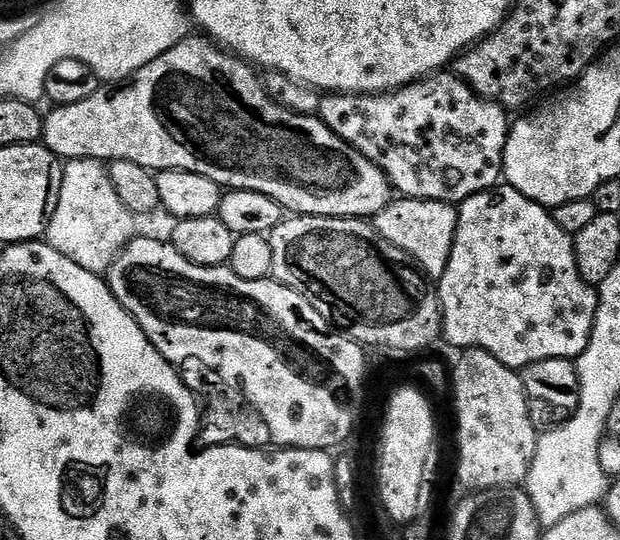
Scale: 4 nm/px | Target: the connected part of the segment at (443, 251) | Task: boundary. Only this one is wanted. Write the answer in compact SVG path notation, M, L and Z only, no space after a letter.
M404 197L386 205L373 218L373 224L386 241L405 251L405 255L409 255L432 282L438 283L441 275L445 275L445 267L449 267L449 255L453 251L453 239L457 235L458 218L459 210L452 202Z

